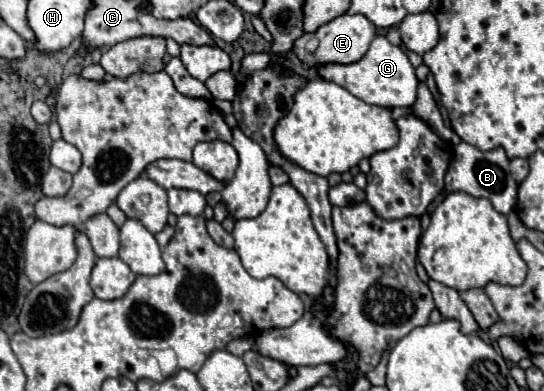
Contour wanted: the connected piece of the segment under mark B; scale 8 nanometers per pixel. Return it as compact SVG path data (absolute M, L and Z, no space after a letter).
M460 142L454 148L454 160L446 172L446 190L462 190L474 198L486 198L492 202L494 210L500 214L510 214L512 210L512 200L514 200L514 208L516 208L516 190L518 184L516 180L512 180L510 168L508 168L508 158L504 148L494 148L488 152L478 150L476 146L468 144L468 142Z

